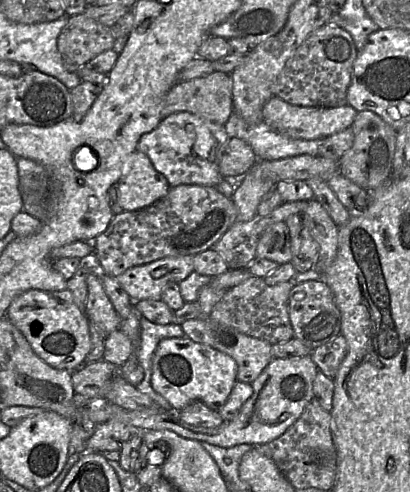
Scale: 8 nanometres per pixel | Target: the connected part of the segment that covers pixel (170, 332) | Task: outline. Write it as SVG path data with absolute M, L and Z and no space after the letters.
M146 318L140 319L141 341L138 350L138 359L142 366L144 378L136 386L136 389L148 395L165 410L172 410L172 406L161 395L156 393L151 386L153 356L161 340L167 338L181 338L185 333L178 324L159 325L148 321Z

